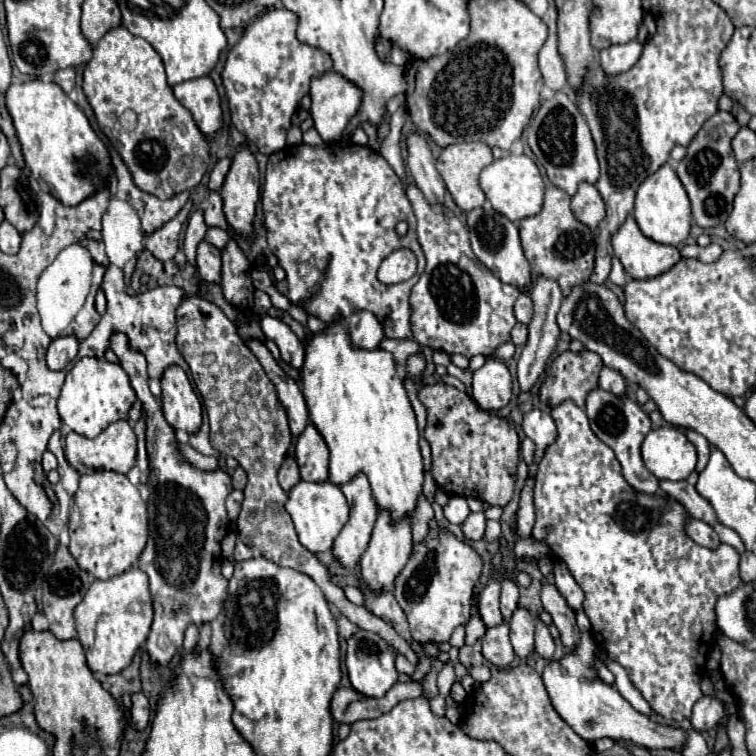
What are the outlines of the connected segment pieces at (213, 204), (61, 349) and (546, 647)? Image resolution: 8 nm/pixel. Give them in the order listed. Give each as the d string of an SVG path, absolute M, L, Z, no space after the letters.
M211 192L209 198L207 198L207 206L205 206L205 224L207 226L217 226L217 228L223 228L227 230L227 222L225 222L225 216L223 216L223 200L221 200L221 194L219 192Z
M75 336L53 338L47 350L47 366L51 370L67 368L67 364L77 356L77 350L79 350L79 340L75 340Z
M535 618L535 652L543 658L551 658L553 656L553 650L555 650L555 644L553 644L553 638L549 634L549 628L547 624L541 622L541 618Z

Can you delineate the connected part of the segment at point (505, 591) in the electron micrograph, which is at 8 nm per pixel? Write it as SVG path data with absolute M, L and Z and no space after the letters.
M503 578L501 580L501 612L505 620L509 620L513 610L517 610L517 602L519 602L517 584L511 578Z

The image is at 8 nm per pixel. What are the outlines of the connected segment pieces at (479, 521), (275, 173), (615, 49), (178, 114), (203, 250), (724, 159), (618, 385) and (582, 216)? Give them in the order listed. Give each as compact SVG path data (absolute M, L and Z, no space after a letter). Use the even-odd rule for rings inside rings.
M471 512L467 516L467 520L461 524L461 530L465 534L465 540L469 540L469 542L481 540L483 532L485 532L485 516L483 516L483 512Z
M337 142L327 144L323 148L311 148L307 144L287 146L285 150L279 150L269 156L265 184L261 192L261 206L265 214L269 250L277 256L279 266L287 272L285 286L281 286L281 294L287 296L291 304L303 306L307 314L317 316L325 324L345 320L347 316L351 316L351 312L369 310L383 324L385 338L411 338L409 294L425 268L425 256L417 242L415 214L411 202L407 200L405 190L401 188L401 180L379 152L369 146L357 146L353 142L347 146ZM399 220L409 222L409 232L403 238L395 234L395 224ZM397 248L413 250L419 260L419 268L411 280L387 286L379 282L377 270L381 266L381 260Z
M637 40L627 44L615 44L599 52L599 66L607 76L617 76L619 72L627 72L641 56L643 46Z
M123 26L109 30L93 48L93 58L85 66L83 92L97 116L101 132L109 138L111 146L121 154L135 184L139 184L139 190L149 192L159 200L167 200L183 190L195 188L201 182L203 174L209 168L209 156L211 156L209 144L199 126L195 124L191 112L175 98L173 88L165 80L163 60L147 40L133 36ZM129 110L135 112L133 118L125 114Z
M201 242L197 248L197 270L205 282L219 284L221 282L221 252L215 246Z
M729 112L713 114L697 136L687 146L687 156L677 166L677 176L689 194L693 220L701 228L723 224L733 208L733 196L739 190L739 164L731 152L731 138L737 134L739 124Z
M607 366L601 370L601 376L599 376L599 388L607 390L607 392L613 392L615 396L625 396L625 390L627 390L623 376L621 376L619 372L607 368Z
M581 184L577 194L571 198L571 210L581 224L587 224L591 230L605 218L605 204L601 194L593 184Z

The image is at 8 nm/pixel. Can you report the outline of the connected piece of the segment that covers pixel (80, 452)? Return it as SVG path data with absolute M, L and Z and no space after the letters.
M127 420L111 424L93 440L75 432L69 432L65 440L65 458L79 474L91 474L95 470L113 470L119 474L127 474L135 466L135 454L137 454L135 432Z

